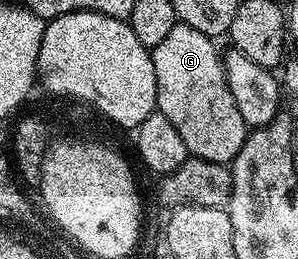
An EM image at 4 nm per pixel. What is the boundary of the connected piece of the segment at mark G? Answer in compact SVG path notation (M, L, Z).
M179 22L171 30L171 34L167 34L163 42L159 42L159 46L152 48L157 83L156 111L163 113L167 122L171 122L175 130L179 130L179 138L183 138L183 146L187 146L190 157L229 166L243 146L247 125L243 114L239 112L239 106L235 106L235 98L229 89L222 53L217 53L217 48L213 44L216 43L210 37Z

